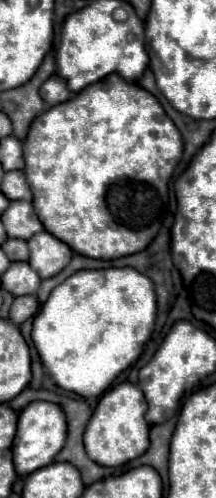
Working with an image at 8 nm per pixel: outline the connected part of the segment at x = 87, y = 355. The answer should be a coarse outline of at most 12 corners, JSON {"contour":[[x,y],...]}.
{"contour":[[81,269],[33,321],[51,379],[101,395],[143,351],[153,281]]}

